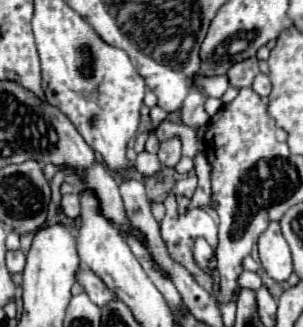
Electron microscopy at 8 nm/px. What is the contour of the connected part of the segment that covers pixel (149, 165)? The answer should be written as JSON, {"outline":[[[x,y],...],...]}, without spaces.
{"outline":[[[140,152],[136,162],[134,162],[136,170],[144,176],[156,176],[158,172],[162,172],[162,166],[158,162],[158,156],[156,154],[150,154],[150,152]]]}

